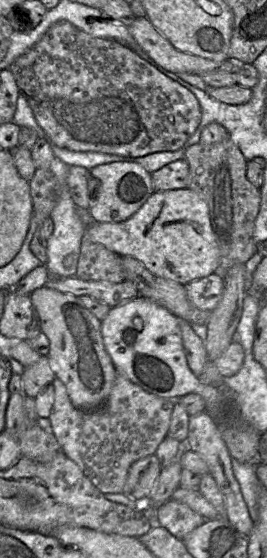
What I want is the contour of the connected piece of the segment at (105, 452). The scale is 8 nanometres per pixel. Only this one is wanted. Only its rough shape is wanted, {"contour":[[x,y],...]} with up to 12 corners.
{"contour":[[117,373],[82,410],[59,378],[48,418],[101,493],[155,454],[175,400]]}

